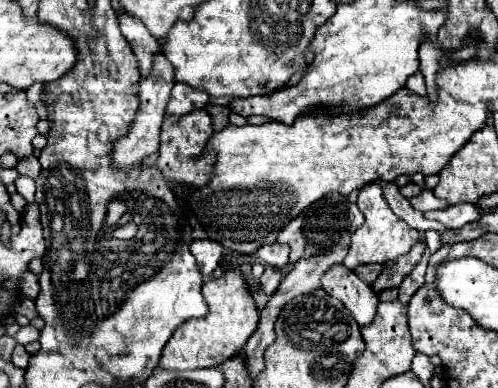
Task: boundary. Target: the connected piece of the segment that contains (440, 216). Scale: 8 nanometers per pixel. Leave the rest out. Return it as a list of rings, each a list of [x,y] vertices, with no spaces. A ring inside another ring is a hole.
[[[458,204],[444,210],[426,212],[424,216],[428,216],[430,220],[442,222],[446,228],[462,228],[468,222],[476,222],[480,218],[480,210],[474,204]]]

